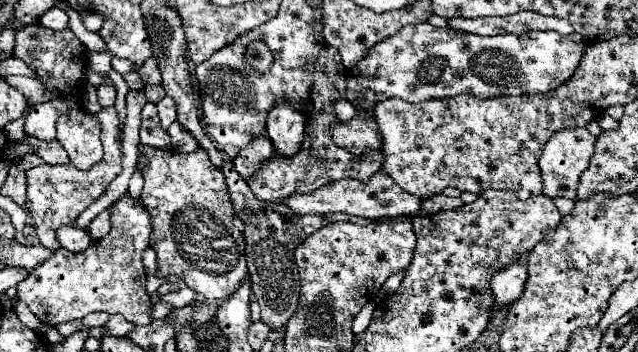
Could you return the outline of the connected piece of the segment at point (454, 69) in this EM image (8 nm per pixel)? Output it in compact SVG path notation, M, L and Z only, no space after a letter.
M416 23L406 25L396 33L396 37L384 39L376 49L370 49L367 55L356 65L356 69L350 71L347 77L346 101L350 101L356 107L356 117L352 117L346 123L336 123L330 127L330 135L336 141L338 147L350 151L354 157L362 157L364 153L378 149L382 151L382 133L376 125L374 117L374 105L392 97L410 101L410 103L422 103L426 99L444 99L444 97L456 97L462 93L468 93L478 99L492 99L492 97L504 97L512 91L512 95L546 95L552 93L556 87L560 87L564 81L568 81L574 71L578 69L580 57L584 55L590 41L580 37L578 33L572 33L568 37L556 33L556 31L532 31L522 35L496 35L496 37L480 37L470 35L454 29L436 29L430 23Z

